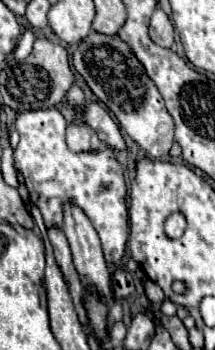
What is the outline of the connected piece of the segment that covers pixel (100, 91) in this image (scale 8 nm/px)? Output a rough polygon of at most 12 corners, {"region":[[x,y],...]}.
{"region":[[92,31],[76,71],[154,159],[174,121],[132,49]]}

